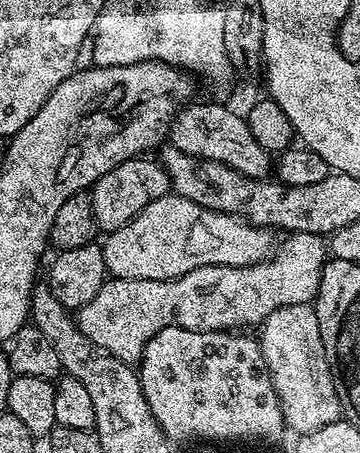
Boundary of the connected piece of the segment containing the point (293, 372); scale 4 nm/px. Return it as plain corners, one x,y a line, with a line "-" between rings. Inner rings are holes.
310,303
291,304
271,312
269,319
260,327
259,341
263,360
281,401
286,427
292,433
294,430
294,435
319,432
319,428
327,428
327,424
342,417
337,380
319,336
316,309

